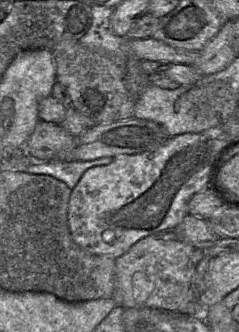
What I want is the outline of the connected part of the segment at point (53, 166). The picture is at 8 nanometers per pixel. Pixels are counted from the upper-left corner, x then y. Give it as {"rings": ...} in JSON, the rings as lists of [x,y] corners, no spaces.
{"rings":[[[102,157],[91,161],[67,161],[63,158],[55,158],[43,161],[41,164],[29,165],[25,171],[30,174],[49,175],[73,189],[86,170],[96,166],[108,165],[113,159],[112,157]]]}

